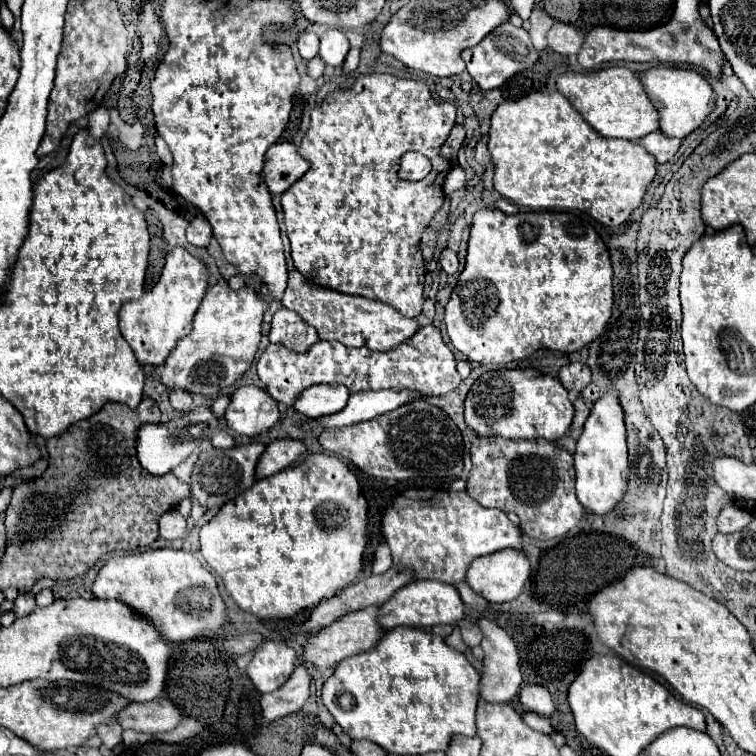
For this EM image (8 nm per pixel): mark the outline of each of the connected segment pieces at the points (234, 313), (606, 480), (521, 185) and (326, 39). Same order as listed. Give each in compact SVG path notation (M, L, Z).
M220 277L218 283L206 291L194 317L192 331L180 339L168 355L162 371L164 385L168 389L186 389L188 393L208 397L234 385L256 357L262 337L262 317L268 307L270 301L264 295L258 295L252 287L232 291L228 281Z
M606 391L606 395L594 403L584 423L584 431L576 443L574 469L576 469L576 497L584 507L584 511L592 515L608 515L616 509L618 503L622 503L628 491L630 467L628 467L624 415L616 391Z
M536 91L528 97L502 103L492 113L488 149L496 165L494 189L512 203L530 209L582 211L608 227L618 227L628 221L632 211L642 203L648 185L654 181L658 165L656 159L636 141L602 137L558 91Z
M328 29L320 37L320 57L326 61L326 65L342 67L344 57L348 55L350 43L346 35L340 29Z

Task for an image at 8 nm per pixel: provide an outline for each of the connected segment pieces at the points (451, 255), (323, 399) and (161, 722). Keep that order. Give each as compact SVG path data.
M444 249L440 253L440 263L442 263L442 269L448 273L448 275L454 275L458 271L458 255L450 249Z
M312 385L300 393L300 399L292 405L292 409L306 417L324 417L344 409L348 403L350 391L344 385Z
M166 695L148 703L132 703L118 715L122 729L134 729L140 733L164 733L174 729L182 719L184 715L180 709Z

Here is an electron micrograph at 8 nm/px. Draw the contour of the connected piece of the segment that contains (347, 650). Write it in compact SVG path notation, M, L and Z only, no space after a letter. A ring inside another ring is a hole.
M372 605L372 607L360 609L360 611L348 613L348 615L340 617L340 619L336 619L328 627L322 627L318 633L314 633L314 635L308 637L308 641L304 645L302 659L306 663L312 663L314 667L328 669L328 667L336 667L346 657L352 657L356 653L372 649L378 643L378 639L384 635L384 629L376 623L376 613L378 613L378 607Z

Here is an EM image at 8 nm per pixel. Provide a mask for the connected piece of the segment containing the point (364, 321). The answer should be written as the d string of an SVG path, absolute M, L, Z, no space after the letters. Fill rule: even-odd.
M290 271L288 273L288 287L282 295L282 305L286 309L296 311L308 325L312 325L320 339L324 341L338 341L348 347L368 347L372 351L392 351L400 343L408 341L410 335L416 335L420 329L416 319L408 319L400 315L394 307L384 305L374 299L354 297L336 293L330 289L320 289L318 285L310 283L302 273Z

